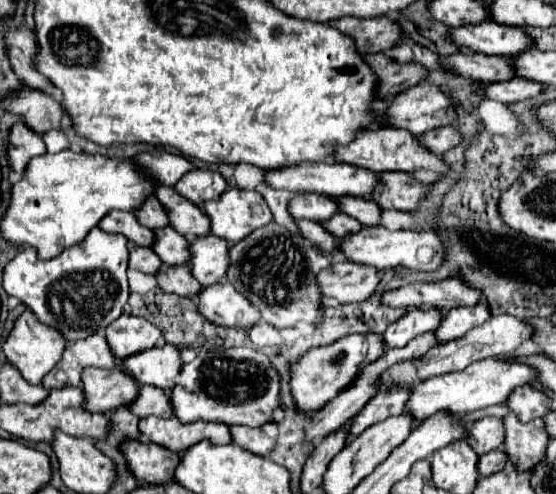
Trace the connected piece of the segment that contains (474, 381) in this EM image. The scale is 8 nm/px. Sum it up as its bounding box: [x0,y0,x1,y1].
[406,357,538,421]

